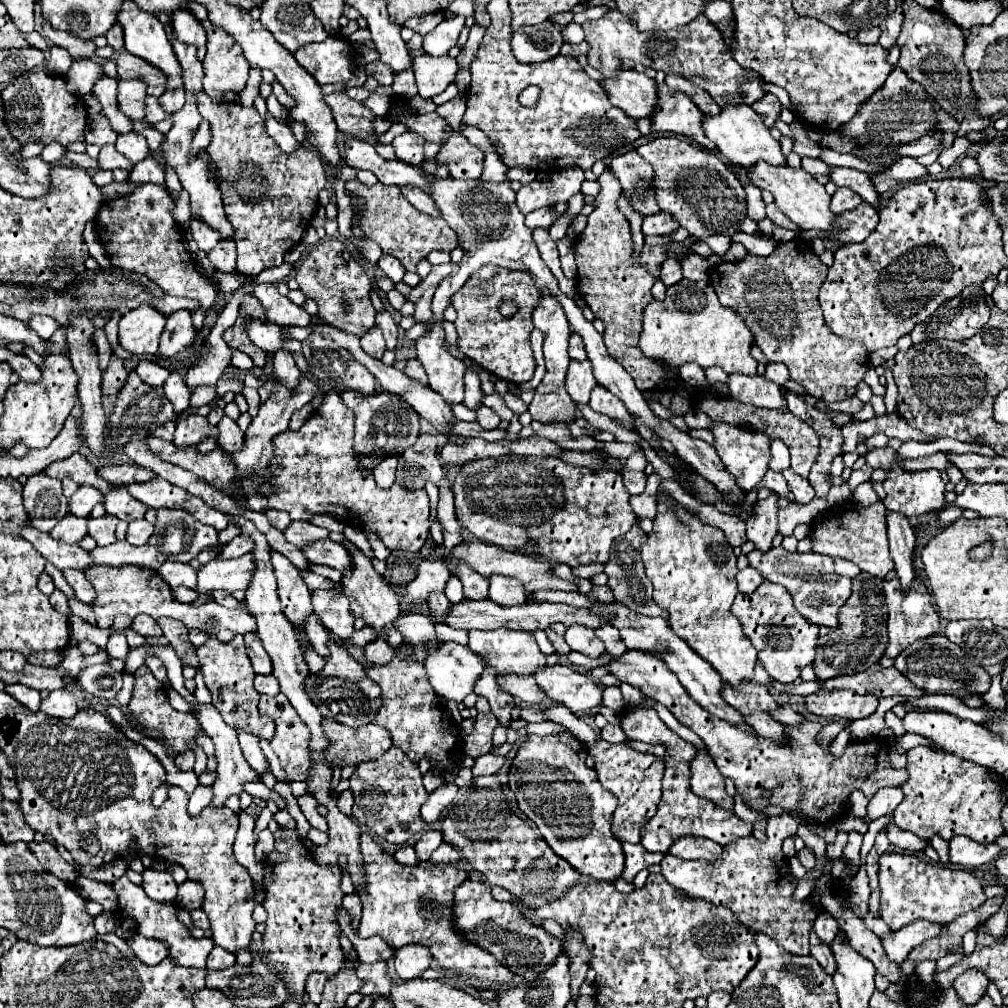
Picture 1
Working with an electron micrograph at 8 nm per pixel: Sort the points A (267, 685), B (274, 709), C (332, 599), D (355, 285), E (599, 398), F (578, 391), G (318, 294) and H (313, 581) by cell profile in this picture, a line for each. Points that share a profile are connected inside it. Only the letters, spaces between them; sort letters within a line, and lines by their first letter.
A
B
C
D G
E
F
H

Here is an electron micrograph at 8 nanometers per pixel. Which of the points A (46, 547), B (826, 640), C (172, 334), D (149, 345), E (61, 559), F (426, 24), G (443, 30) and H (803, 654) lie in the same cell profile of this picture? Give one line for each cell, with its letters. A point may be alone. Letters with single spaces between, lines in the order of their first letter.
A E
B
C
D
F
G
H

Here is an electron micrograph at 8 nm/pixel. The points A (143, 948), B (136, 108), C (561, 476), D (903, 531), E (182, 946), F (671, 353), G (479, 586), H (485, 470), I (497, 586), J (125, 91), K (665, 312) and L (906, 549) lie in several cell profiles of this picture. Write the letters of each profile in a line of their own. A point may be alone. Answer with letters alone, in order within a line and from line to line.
A
B J
C H
D L
E
F K
G
I

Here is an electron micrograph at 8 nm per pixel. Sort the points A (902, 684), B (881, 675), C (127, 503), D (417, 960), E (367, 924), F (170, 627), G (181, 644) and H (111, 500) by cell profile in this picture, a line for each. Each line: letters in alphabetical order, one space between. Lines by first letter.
A B
C H
D
E
F G

